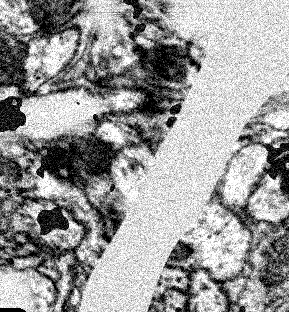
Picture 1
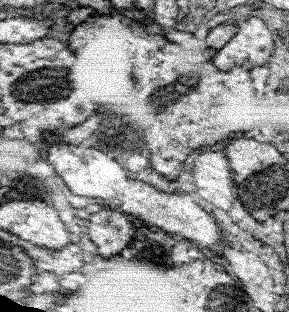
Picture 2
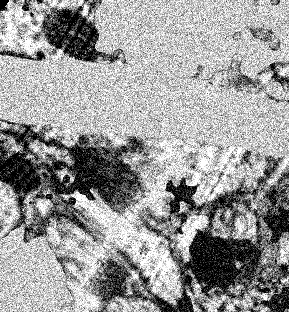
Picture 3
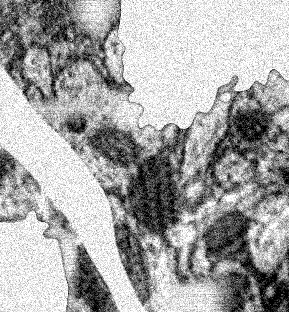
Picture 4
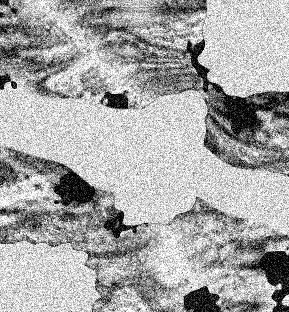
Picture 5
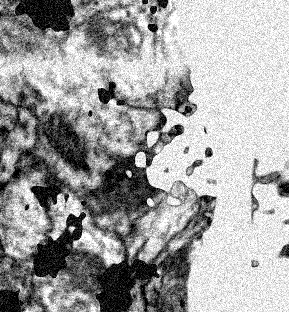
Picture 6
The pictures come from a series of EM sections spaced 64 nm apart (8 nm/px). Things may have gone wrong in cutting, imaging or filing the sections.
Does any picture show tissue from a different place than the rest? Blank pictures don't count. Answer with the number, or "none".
5

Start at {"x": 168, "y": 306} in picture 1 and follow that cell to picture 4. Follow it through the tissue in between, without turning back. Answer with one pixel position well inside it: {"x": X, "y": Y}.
{"x": 36, "y": 101}

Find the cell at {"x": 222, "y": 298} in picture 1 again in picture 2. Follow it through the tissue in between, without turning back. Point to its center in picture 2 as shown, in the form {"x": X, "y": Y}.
{"x": 251, "y": 44}

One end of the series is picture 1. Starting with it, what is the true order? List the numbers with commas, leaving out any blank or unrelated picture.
1, 6, 2, 3, 4

